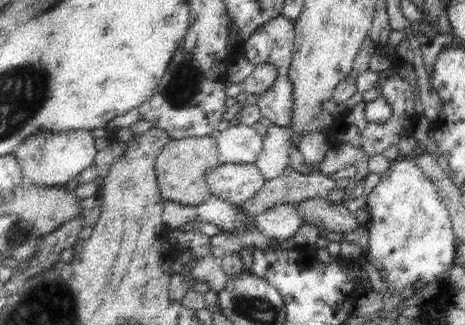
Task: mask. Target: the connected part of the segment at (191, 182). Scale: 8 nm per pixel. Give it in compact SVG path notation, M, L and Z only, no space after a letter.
M210 136L171 139L157 156L155 169L158 188L164 200L187 205L199 205L211 195L206 175L219 165L216 139Z

